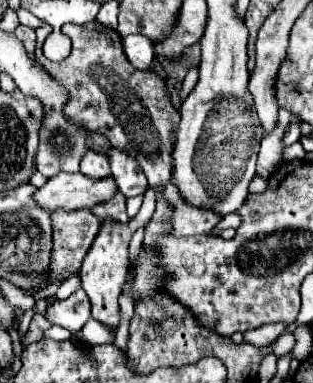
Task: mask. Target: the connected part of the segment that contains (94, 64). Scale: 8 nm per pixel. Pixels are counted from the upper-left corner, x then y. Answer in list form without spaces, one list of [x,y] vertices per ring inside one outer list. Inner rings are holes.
[[[89,22],[89,24],[65,24],[61,28],[63,34],[67,34],[73,42],[71,54],[61,60],[61,62],[51,62],[43,56],[43,42],[51,34],[51,28],[43,24],[37,28],[37,48],[35,48],[35,58],[39,64],[47,68],[49,74],[57,82],[63,82],[67,90],[71,90],[71,102],[67,102],[67,118],[75,120],[77,124],[85,126],[91,132],[103,134],[113,148],[129,152],[137,162],[141,164],[149,186],[157,194],[157,208],[151,218],[151,222],[145,226],[145,240],[143,248],[151,252],[155,246],[155,240],[159,236],[171,234],[173,226],[171,222],[171,206],[163,198],[163,188],[171,182],[171,172],[173,172],[173,144],[175,144],[175,126],[179,124],[179,112],[171,106],[165,82],[153,74],[153,72],[143,72],[131,66],[127,60],[123,46],[121,46],[121,36],[113,30],[107,28],[99,22]]]

